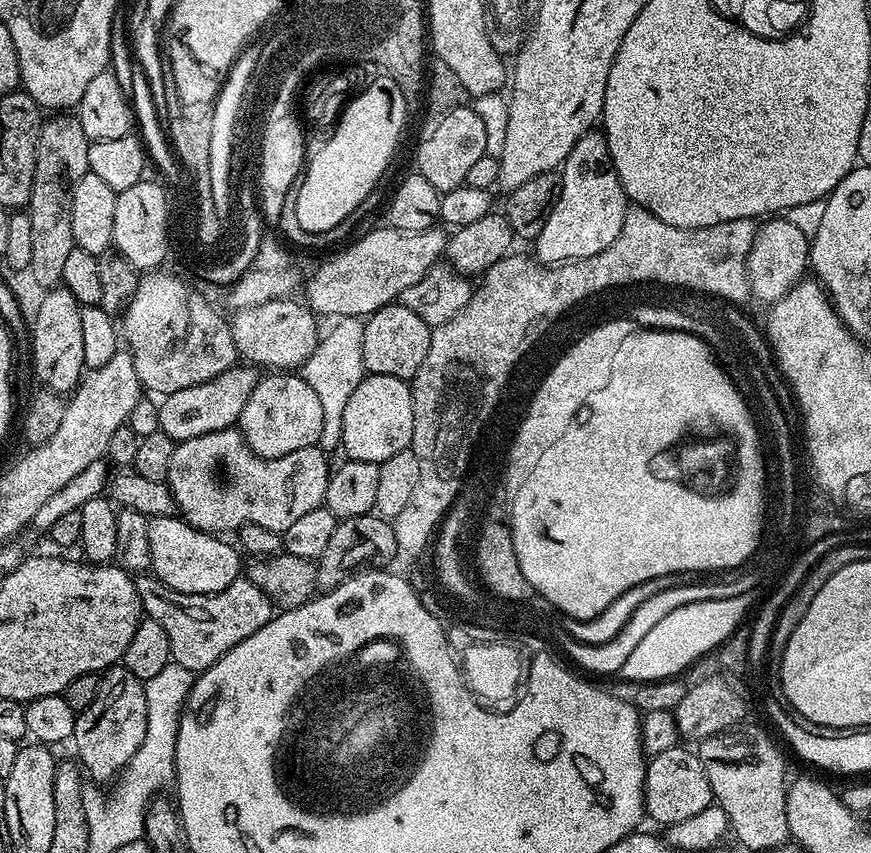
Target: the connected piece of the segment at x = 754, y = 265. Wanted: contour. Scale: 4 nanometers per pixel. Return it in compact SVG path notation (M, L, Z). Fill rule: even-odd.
M768 218L756 229L748 255L748 286L753 297L771 306L787 294L810 268L810 238L785 218Z

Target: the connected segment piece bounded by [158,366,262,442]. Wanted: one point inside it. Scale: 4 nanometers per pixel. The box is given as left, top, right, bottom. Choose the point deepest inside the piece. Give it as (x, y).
(216, 405)

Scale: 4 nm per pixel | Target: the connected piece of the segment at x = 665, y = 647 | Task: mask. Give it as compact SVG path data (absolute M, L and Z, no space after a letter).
M752 593L730 598L696 601L666 614L638 643L624 661L619 675L631 683L671 679L682 670L706 655L713 653L744 622L743 618L756 601Z

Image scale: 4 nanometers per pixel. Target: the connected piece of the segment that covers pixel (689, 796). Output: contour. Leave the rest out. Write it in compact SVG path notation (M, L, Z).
M683 746L666 750L651 757L644 770L644 810L647 819L659 826L677 824L713 804L710 782L706 778L704 762L695 751Z

